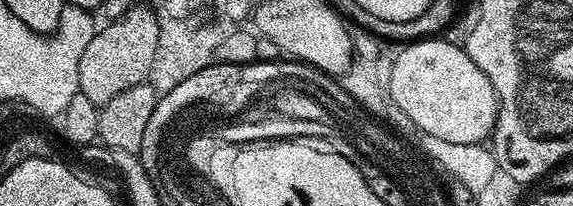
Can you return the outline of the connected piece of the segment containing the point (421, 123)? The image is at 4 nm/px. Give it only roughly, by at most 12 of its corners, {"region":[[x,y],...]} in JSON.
{"region":[[443,37],[392,59],[391,96],[424,133],[489,140],[492,81]]}

